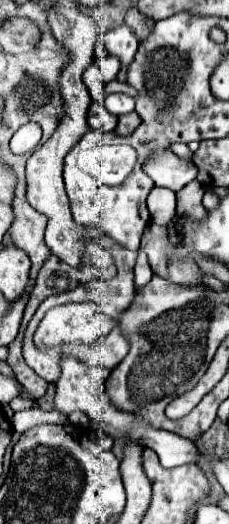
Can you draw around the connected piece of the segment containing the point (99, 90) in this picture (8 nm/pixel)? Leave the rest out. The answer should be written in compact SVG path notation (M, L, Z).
M107 56L103 60L95 60L85 72L83 72L83 82L95 102L105 100L105 84L115 80L121 64L115 56Z

